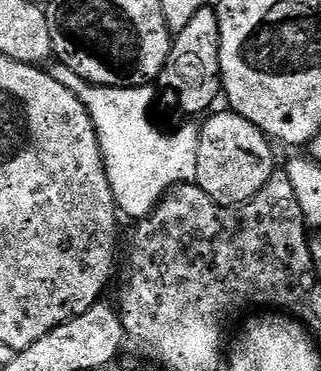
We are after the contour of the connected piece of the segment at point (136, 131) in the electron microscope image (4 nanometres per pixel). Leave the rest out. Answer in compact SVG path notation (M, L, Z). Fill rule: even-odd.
M59 62L53 63L50 71L52 77L62 82L62 86L66 86L66 90L70 90L70 94L74 94L90 114L117 209L123 215L125 212L132 222L139 222L149 216L177 184L195 181L199 127L195 123L184 122L188 124L182 125L173 136L155 128L148 117L148 111L152 108L152 84L143 84L137 88L104 88L100 84L88 83L74 74L74 70Z

